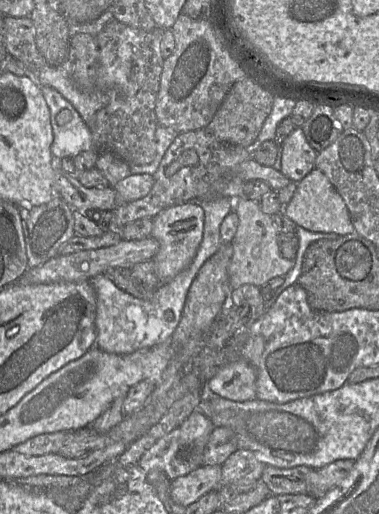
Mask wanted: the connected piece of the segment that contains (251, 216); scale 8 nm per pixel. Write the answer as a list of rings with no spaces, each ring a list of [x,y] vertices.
[[[248,198],[236,200],[233,212],[238,215],[239,224],[230,242],[233,247],[228,270],[230,288],[235,289],[244,284],[262,287],[274,277],[285,276],[293,268],[295,260],[288,260],[281,255],[277,243],[279,231],[273,217],[261,210],[259,202]]]

